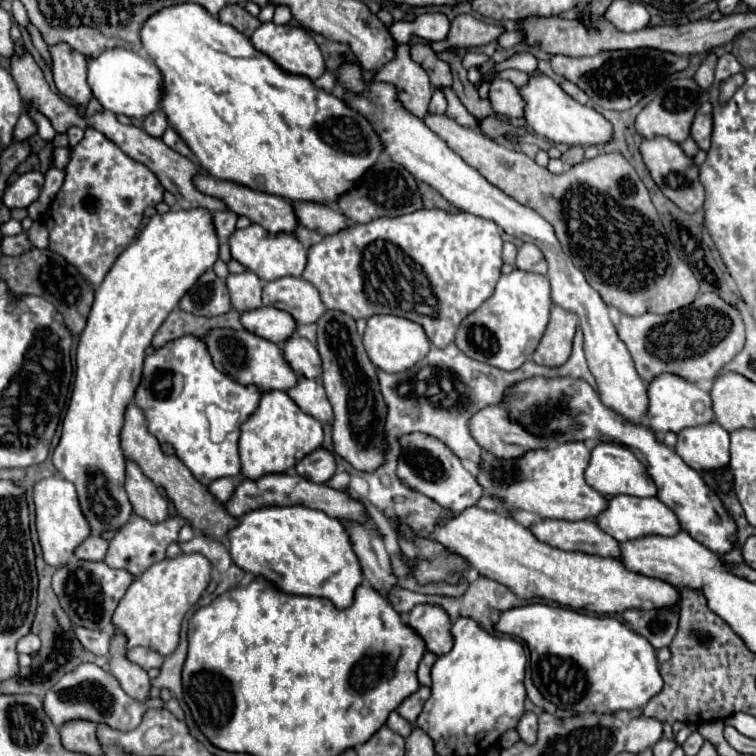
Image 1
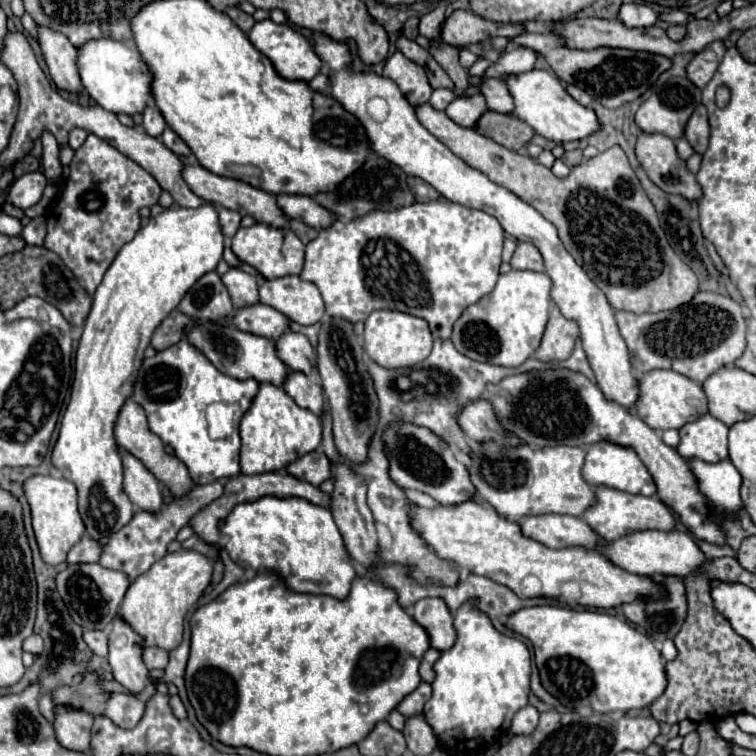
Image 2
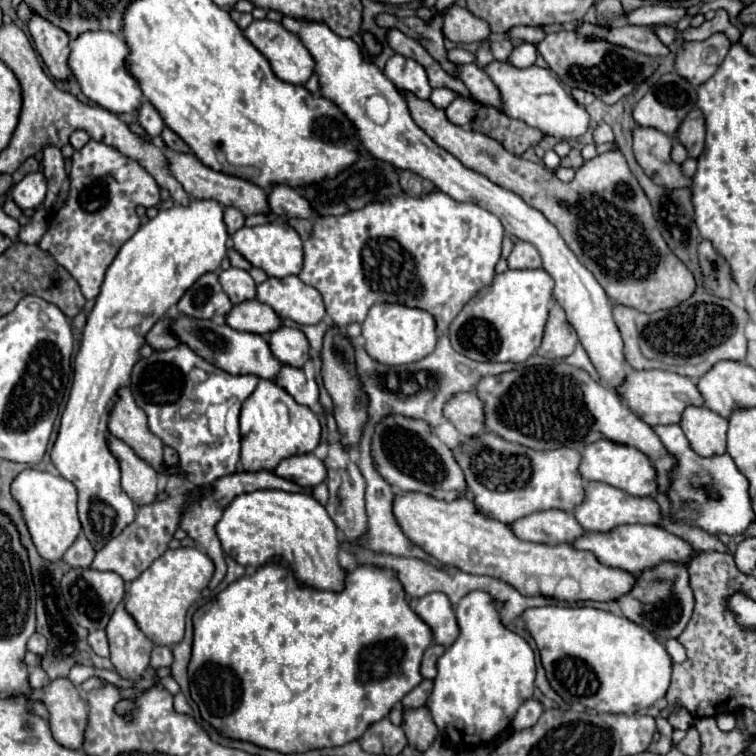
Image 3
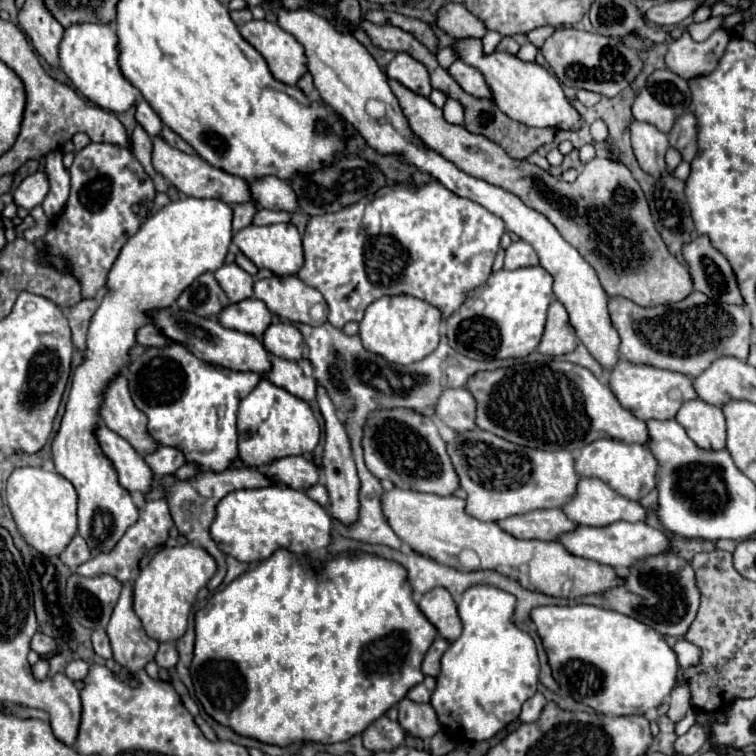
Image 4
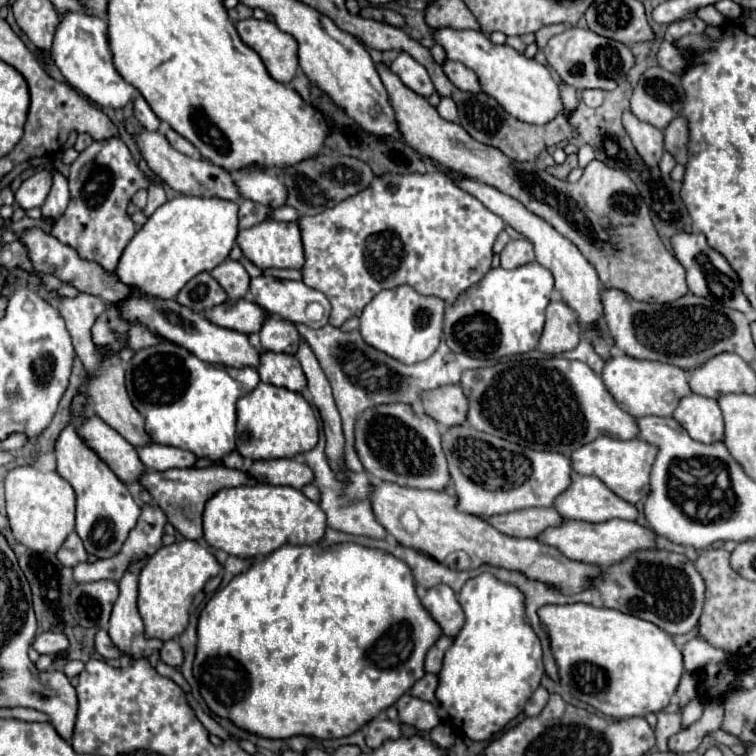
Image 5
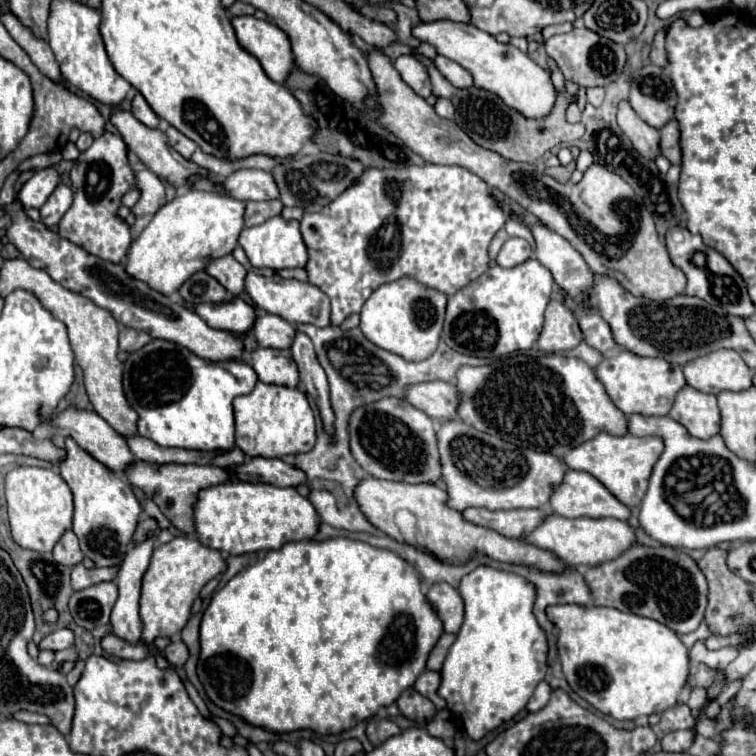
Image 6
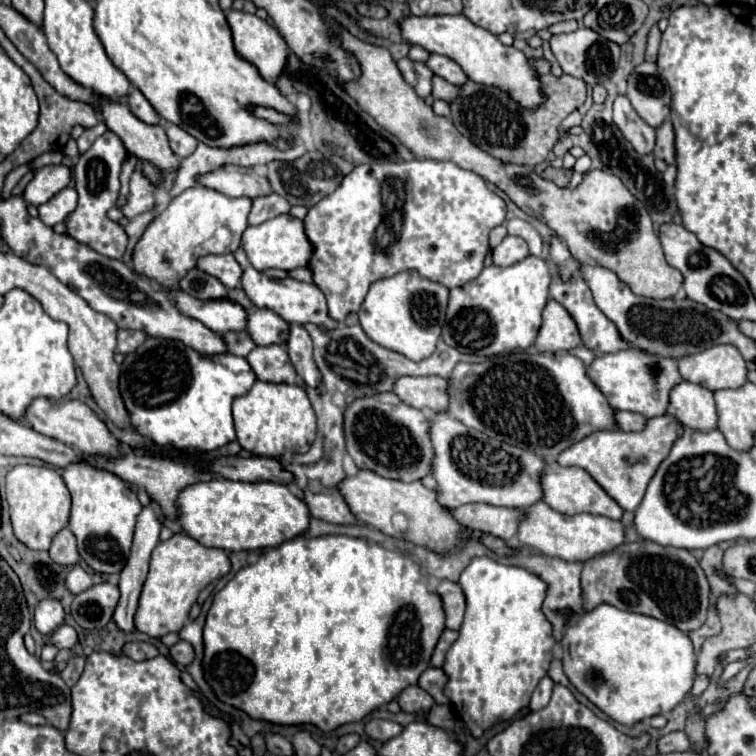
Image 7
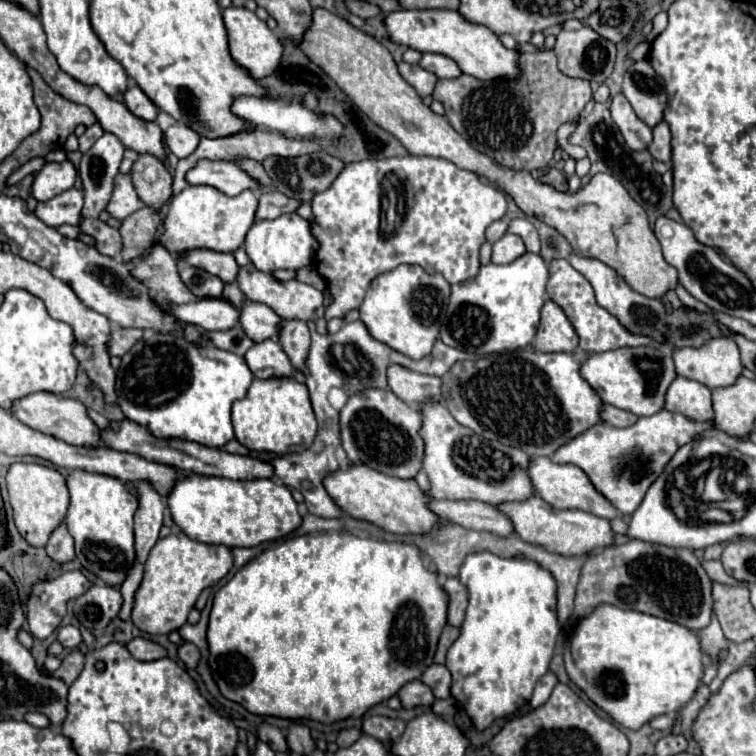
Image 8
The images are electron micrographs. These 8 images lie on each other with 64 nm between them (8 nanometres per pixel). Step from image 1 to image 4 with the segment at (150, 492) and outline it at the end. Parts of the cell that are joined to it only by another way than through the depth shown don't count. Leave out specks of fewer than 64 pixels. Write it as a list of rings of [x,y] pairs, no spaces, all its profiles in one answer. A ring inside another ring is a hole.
[[[98,422],[94,434],[96,434],[96,440],[98,440],[104,456],[116,468],[120,484],[130,492],[134,492],[134,490],[140,490],[142,494],[150,492],[154,474],[152,474],[150,466],[144,462],[144,458],[122,436],[112,432],[102,422]]]

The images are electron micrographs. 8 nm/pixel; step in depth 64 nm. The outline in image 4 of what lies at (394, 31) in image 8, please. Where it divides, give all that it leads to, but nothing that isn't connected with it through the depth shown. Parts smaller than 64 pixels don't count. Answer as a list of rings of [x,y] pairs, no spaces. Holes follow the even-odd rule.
[[[456,38],[452,42],[452,50],[458,54],[462,62],[482,72],[496,106],[508,114],[512,120],[518,120],[526,126],[536,128],[548,128],[548,126],[560,126],[560,130],[578,130],[582,126],[582,120],[578,112],[572,108],[570,100],[564,96],[564,90],[558,82],[558,78],[542,68],[536,62],[522,62],[518,56],[510,52],[482,52],[482,40],[480,38]]]

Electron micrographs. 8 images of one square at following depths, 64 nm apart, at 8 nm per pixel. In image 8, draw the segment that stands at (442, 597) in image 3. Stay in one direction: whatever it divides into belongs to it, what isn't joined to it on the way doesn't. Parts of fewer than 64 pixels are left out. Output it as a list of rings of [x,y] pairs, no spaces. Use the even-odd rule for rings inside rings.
[[[448,578],[444,584],[444,590],[450,596],[448,602],[448,624],[460,626],[464,622],[466,606],[468,606],[468,590],[458,578]]]

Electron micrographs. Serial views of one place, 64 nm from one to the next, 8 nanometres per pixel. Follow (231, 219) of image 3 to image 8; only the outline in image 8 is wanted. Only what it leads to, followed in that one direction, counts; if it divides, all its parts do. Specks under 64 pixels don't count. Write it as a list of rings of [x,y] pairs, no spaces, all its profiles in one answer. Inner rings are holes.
[[[264,190],[260,194],[260,204],[256,212],[256,220],[272,220],[278,218],[280,214],[296,212],[302,202],[296,198],[288,198],[276,190]]]

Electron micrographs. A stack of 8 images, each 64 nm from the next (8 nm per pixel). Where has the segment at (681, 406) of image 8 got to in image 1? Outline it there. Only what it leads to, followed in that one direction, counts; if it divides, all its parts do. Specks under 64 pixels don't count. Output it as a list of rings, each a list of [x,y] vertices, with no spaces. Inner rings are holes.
[[[708,422],[678,432],[676,452],[696,472],[716,470],[716,466],[728,466],[730,436],[718,422]]]

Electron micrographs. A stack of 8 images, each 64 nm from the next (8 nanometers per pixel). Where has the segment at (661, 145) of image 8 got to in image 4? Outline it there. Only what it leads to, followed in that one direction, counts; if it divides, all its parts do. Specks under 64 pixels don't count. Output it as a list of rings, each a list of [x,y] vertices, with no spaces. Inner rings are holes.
[[[690,112],[676,118],[668,134],[668,142],[672,148],[676,148],[682,154],[684,162],[692,162],[698,146],[696,146],[696,118]]]

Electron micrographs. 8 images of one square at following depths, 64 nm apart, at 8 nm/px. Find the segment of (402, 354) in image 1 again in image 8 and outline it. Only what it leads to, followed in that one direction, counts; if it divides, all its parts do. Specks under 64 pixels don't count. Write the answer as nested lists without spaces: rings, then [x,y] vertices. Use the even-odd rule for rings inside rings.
[[[402,264],[370,282],[360,306],[360,320],[376,340],[406,354],[408,358],[420,360],[430,354],[438,338],[448,298],[450,284],[442,274],[428,274],[422,266]]]

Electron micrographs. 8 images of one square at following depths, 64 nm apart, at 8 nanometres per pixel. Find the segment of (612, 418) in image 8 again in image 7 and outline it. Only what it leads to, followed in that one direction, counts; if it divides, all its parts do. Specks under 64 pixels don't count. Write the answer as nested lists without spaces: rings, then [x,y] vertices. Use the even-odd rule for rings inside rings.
[[[614,410],[614,420],[616,420],[618,428],[622,428],[622,430],[640,430],[640,426],[644,426],[644,422],[646,422],[646,418],[642,414],[620,412],[620,410]]]

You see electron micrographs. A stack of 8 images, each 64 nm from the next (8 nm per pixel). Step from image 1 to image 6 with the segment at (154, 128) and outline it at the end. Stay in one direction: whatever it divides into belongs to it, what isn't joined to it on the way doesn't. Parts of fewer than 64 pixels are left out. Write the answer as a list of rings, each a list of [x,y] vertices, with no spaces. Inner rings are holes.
[[[136,94],[136,96],[134,96],[134,100],[132,100],[132,114],[134,114],[140,122],[144,122],[146,126],[150,126],[150,128],[156,128],[158,122],[160,122],[160,118],[154,114],[154,110],[148,106],[148,102],[144,100],[142,94]]]

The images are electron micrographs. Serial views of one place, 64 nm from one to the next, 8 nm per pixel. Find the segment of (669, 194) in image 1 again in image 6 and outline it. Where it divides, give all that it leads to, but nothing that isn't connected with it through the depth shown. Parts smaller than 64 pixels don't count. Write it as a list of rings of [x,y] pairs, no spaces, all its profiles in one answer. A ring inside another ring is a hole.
[[[622,100],[618,104],[618,126],[622,132],[630,138],[632,146],[644,154],[644,158],[656,158],[658,156],[658,142],[660,142],[660,132],[652,126],[648,126],[644,120],[638,118],[638,114],[632,110],[632,106]]]

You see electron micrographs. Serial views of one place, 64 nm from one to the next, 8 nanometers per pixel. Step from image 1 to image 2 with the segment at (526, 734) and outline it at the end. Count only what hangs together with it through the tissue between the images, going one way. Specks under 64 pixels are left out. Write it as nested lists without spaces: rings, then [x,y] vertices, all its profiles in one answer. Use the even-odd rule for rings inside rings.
[[[528,704],[528,706],[524,706],[524,708],[520,708],[520,710],[516,712],[510,730],[512,730],[514,734],[532,734],[532,730],[536,728],[538,716],[540,716],[538,710]]]

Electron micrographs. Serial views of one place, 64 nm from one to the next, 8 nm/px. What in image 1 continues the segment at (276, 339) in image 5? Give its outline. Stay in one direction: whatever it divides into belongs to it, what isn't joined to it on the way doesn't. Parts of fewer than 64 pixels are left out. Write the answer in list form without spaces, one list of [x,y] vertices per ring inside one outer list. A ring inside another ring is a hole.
[[[290,336],[282,346],[284,360],[290,368],[306,378],[320,378],[320,354],[316,354],[316,346],[310,344],[302,336]]]

